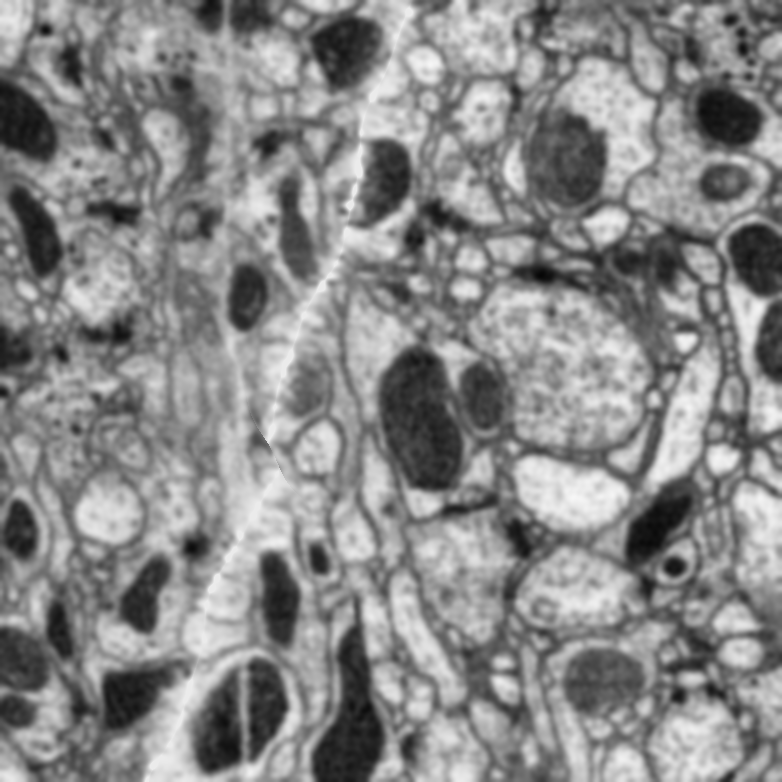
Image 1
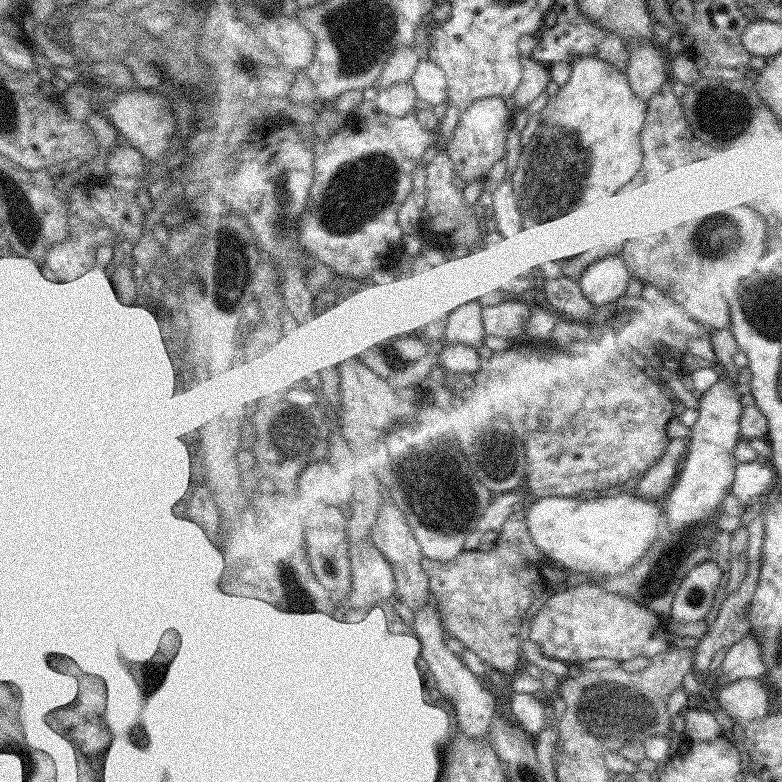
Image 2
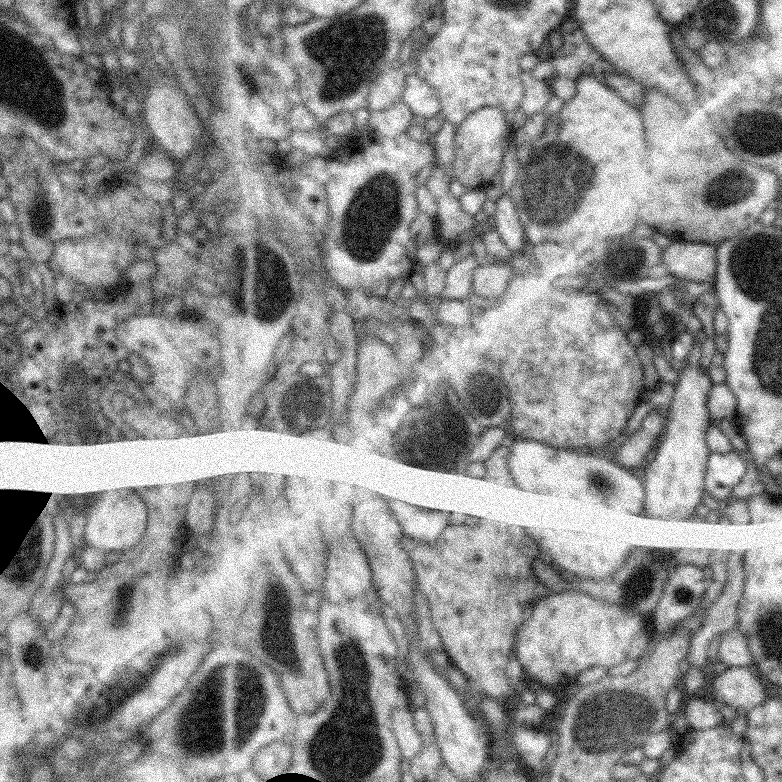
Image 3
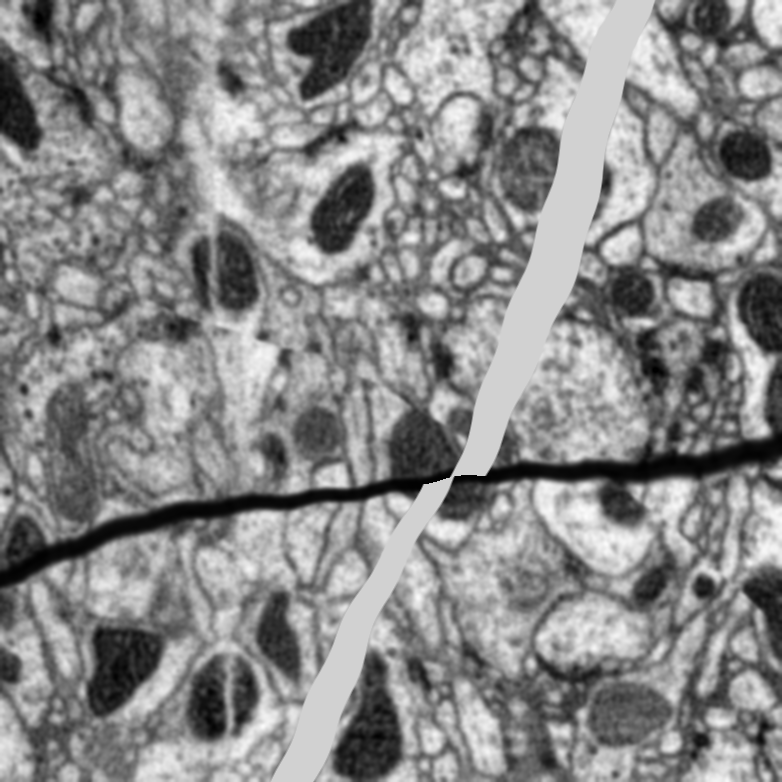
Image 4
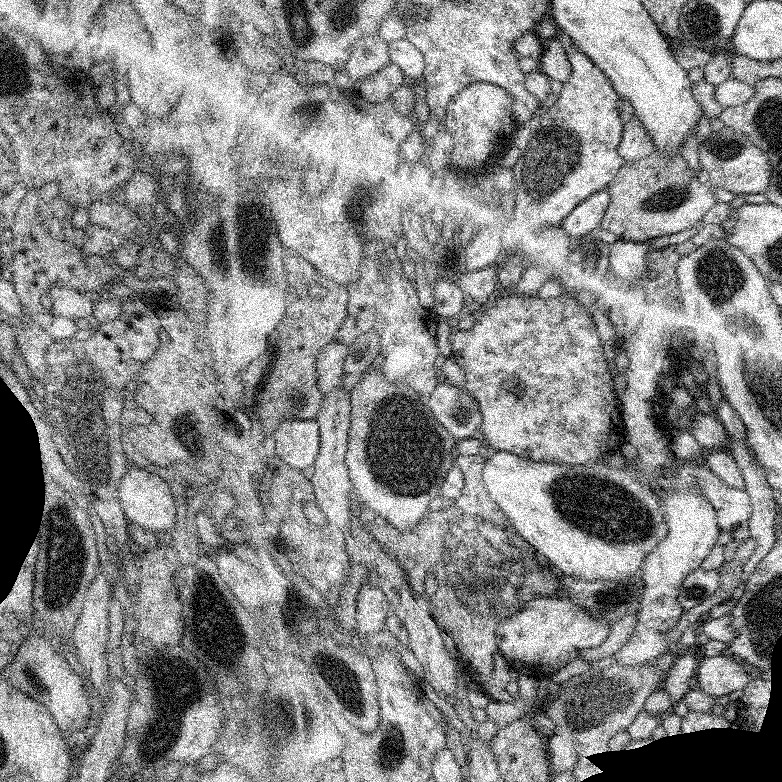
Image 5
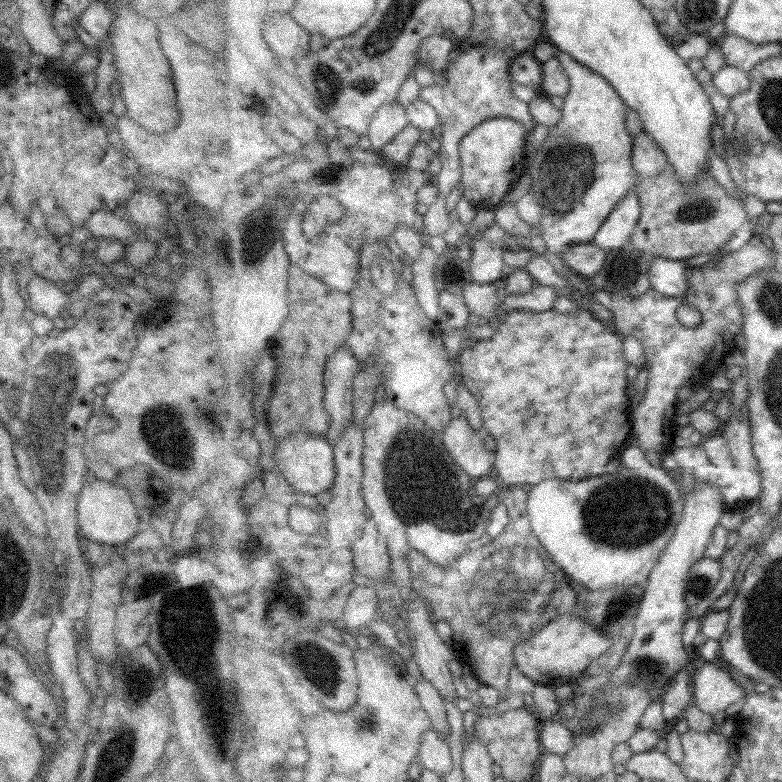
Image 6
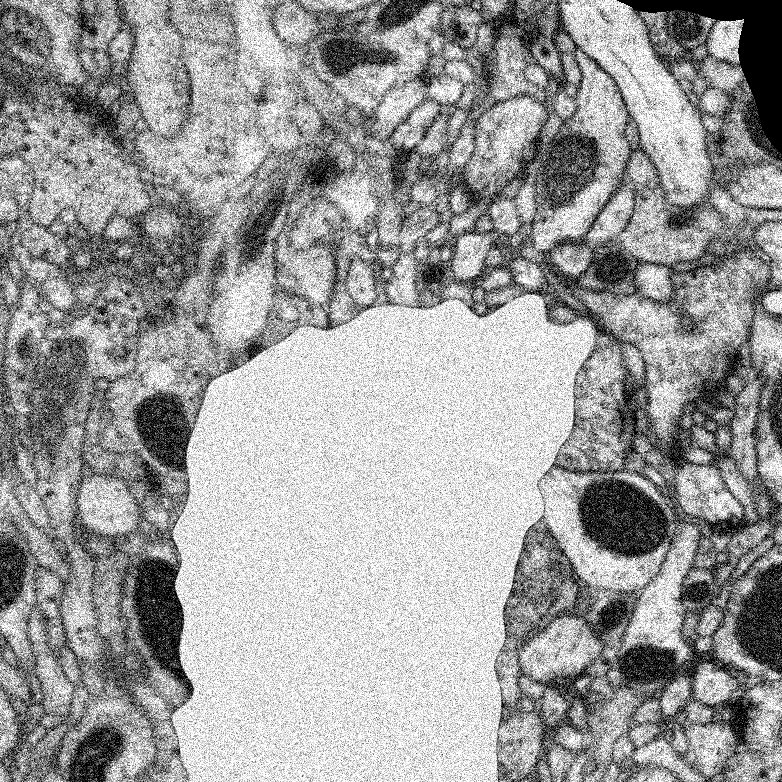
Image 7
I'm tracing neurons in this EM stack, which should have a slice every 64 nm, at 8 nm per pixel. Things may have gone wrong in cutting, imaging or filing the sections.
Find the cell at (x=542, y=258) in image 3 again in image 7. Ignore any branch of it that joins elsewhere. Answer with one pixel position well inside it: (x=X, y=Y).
(x=575, y=259)

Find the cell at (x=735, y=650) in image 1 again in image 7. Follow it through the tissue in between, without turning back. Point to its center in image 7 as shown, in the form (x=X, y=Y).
(x=712, y=685)

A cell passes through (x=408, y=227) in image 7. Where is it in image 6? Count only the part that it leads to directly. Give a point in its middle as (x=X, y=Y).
(x=477, y=87)

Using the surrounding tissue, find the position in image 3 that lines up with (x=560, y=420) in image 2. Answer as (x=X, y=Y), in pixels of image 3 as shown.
(x=541, y=366)

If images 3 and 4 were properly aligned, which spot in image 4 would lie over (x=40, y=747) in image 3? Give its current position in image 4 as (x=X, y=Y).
(x=58, y=729)

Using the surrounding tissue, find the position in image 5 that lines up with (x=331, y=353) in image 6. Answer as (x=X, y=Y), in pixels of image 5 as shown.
(x=325, y=344)

